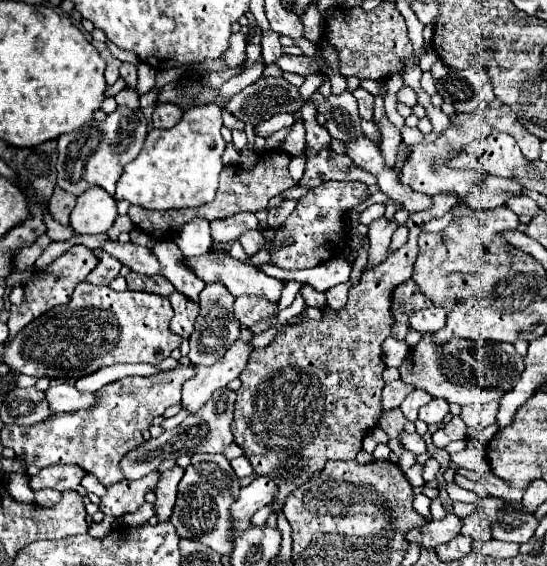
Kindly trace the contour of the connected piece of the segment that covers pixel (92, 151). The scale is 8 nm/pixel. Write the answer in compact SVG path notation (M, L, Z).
M117 107L117 111L107 115L103 123L89 123L77 131L61 135L57 139L57 185L75 197L85 193L89 187L101 187L113 197L115 183L121 177L123 167L133 161L143 147L147 127L149 121L143 115Z

